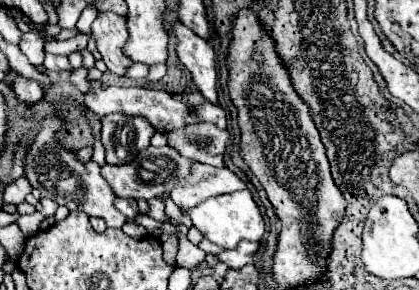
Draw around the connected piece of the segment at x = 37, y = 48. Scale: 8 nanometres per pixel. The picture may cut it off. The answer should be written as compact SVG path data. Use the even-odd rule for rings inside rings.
M34 31L24 33L20 39L20 51L30 59L34 67L38 67L44 61L44 39Z

